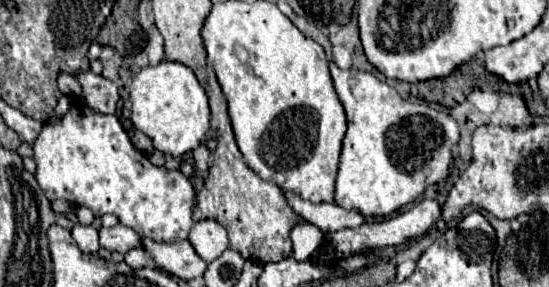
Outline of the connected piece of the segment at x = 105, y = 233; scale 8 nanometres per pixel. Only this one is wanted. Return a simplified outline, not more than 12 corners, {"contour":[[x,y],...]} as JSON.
{"contour":[[121,224],[101,228],[101,246],[121,254],[143,248],[141,236]]}

